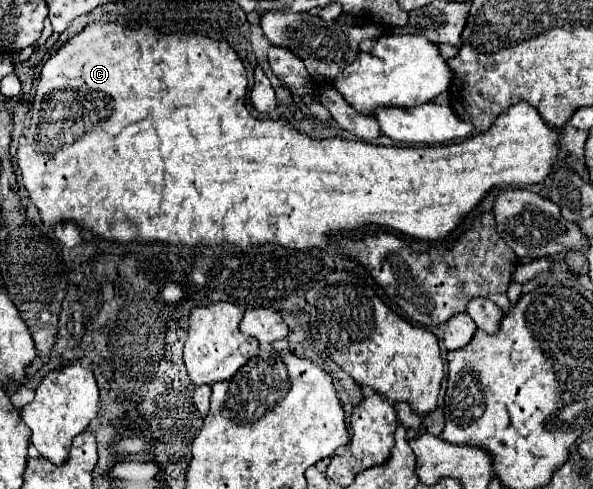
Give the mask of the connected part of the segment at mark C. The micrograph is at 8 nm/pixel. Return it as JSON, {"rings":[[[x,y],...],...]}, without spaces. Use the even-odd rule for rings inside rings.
{"rings":[[[89,24],[81,34],[69,40],[63,48],[59,48],[43,66],[41,80],[37,86],[35,102],[29,112],[29,126],[25,132],[25,144],[17,150],[17,164],[23,174],[23,186],[29,190],[29,198],[39,208],[43,222],[53,228],[57,222],[73,218],[81,228],[91,230],[93,234],[119,240],[119,242],[173,242],[173,244],[235,244],[241,248],[253,248],[259,244],[279,244],[283,248],[305,250],[305,248],[327,248],[329,238],[339,232],[361,232],[367,226],[379,226],[387,230],[397,230],[423,240],[441,240],[451,234],[451,230],[465,218],[469,210],[473,210],[481,198],[495,186],[527,186],[543,182],[549,174],[551,166],[559,160],[559,130],[549,128],[537,110],[519,102],[503,112],[495,124],[481,134],[475,134],[463,142],[443,144],[443,146],[421,146],[421,148],[397,148],[397,146],[373,146],[359,140],[311,140],[305,134],[295,132],[283,120],[257,120],[249,114],[245,106],[245,90],[247,90],[247,72],[243,62],[229,48],[227,42],[209,40],[205,36],[161,36],[151,26],[127,28],[117,24]]]}

